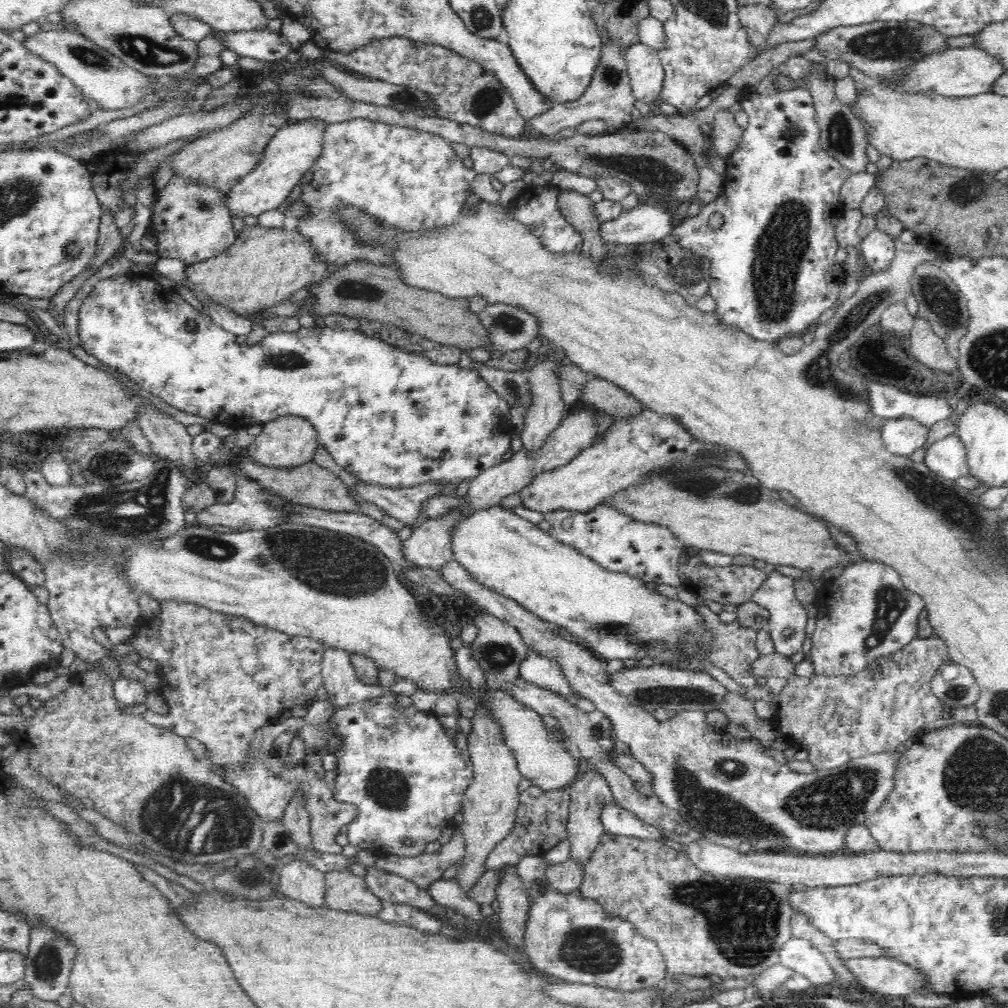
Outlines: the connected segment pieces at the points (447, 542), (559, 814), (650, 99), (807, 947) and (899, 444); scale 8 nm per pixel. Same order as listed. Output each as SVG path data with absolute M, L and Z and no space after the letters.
M454 510L444 518L427 520L420 526L415 526L410 537L404 541L406 558L416 562L419 567L442 570L455 560L449 532L460 518L460 512Z
M530 785L519 792L519 806L513 832L489 855L489 870L503 869L517 865L526 856L544 856L548 850L568 838L566 822L571 796L566 790L552 790L545 793L537 786Z
M634 44L624 55L630 75L632 92L644 104L654 104L663 90L665 70L658 51L652 47Z
M792 937L780 952L781 965L804 974L813 986L832 986L838 982L836 972L826 962L824 954L806 938Z
M911 418L885 419L881 429L886 448L894 454L908 456L926 444L929 431Z

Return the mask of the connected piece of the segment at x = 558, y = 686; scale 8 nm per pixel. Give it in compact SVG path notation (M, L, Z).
M528 650L526 660L520 665L519 674L526 681L532 681L536 685L564 695L572 705L576 705L576 707L586 710L586 712L593 712L596 709L596 705L591 700L580 697L570 688L565 676L552 660L548 660L531 650Z

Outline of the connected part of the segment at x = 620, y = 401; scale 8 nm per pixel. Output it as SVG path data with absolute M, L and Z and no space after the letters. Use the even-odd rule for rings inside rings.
M591 376L585 386L585 394L581 399L592 404L598 413L626 418L635 417L645 412L645 405L626 390L622 390L613 382Z

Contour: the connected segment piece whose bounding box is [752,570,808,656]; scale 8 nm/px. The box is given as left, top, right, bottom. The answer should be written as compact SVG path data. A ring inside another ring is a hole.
M776 570L771 571L768 574L768 578L766 578L766 582L754 592L752 600L768 610L770 614L767 625L768 632L770 632L775 646L775 651L790 656L800 652L806 637L808 614L804 605L796 597L794 579L784 576L784 574ZM787 628L790 628L794 632L790 637L783 634Z

